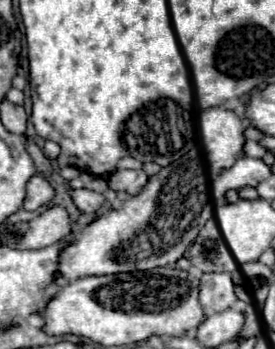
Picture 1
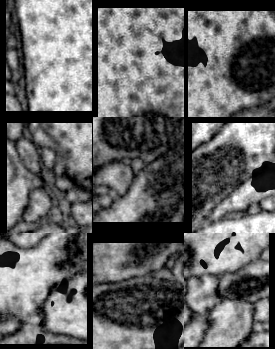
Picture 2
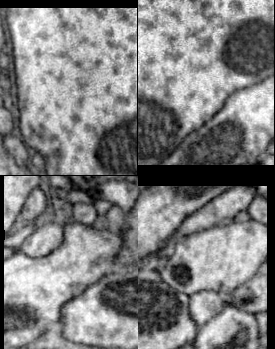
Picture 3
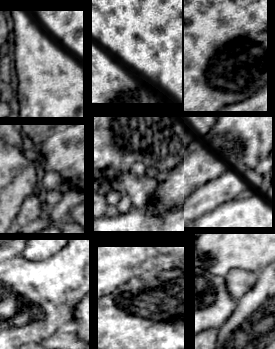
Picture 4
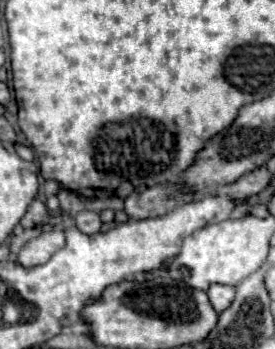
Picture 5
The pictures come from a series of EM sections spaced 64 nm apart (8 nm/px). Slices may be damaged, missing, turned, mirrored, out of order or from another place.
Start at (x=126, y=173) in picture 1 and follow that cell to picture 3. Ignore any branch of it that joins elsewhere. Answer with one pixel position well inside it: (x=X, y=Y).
(x=121, y=193)

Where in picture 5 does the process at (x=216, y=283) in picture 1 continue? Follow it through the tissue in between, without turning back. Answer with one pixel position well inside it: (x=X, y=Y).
(x=221, y=296)

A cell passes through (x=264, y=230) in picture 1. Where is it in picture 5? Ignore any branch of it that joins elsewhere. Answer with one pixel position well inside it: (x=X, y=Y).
(x=228, y=252)

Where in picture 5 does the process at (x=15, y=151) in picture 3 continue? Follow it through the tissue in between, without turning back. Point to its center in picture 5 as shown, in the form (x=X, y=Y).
(x=2, y=128)

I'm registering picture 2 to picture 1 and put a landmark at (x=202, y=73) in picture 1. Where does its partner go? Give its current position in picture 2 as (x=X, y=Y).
(x=221, y=81)

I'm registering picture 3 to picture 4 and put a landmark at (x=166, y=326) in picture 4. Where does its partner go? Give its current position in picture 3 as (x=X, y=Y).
(x=143, y=333)

